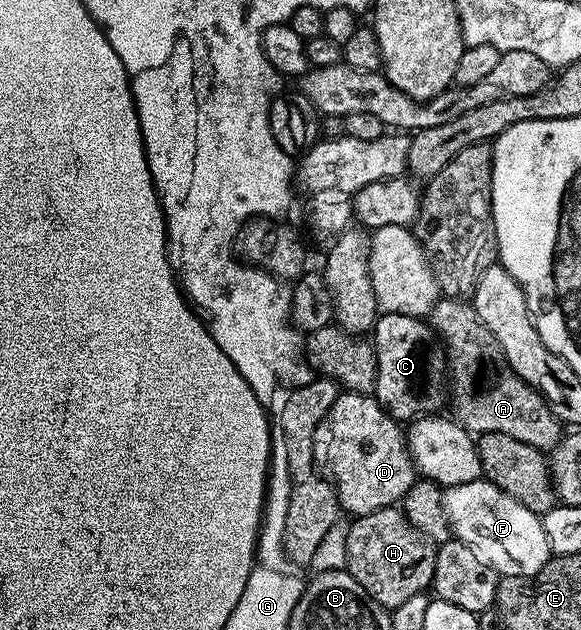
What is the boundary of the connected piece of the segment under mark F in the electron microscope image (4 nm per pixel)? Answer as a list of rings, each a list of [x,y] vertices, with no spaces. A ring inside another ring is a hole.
[[[485,480],[456,484],[445,487],[442,495],[451,535],[459,538],[464,544],[468,544],[468,548],[472,548],[472,552],[476,552],[476,556],[480,556],[480,560],[488,563],[500,576],[535,578],[540,572],[540,568],[544,568],[544,564],[550,561],[552,557],[550,545],[548,536],[544,536],[541,517],[532,513],[528,508],[524,508],[524,504],[520,504],[520,500],[508,496],[508,492],[496,488],[496,484]]]

